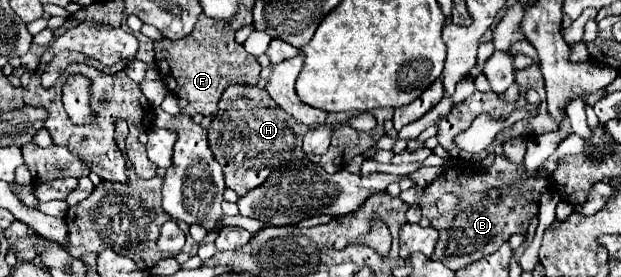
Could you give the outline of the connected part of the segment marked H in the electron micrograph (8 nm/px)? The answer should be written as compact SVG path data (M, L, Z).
M230 85L218 107L218 115L208 129L208 145L212 147L214 159L222 165L226 187L234 189L240 197L264 183L280 165L304 157L302 137L308 127L278 107L266 91L250 85Z

